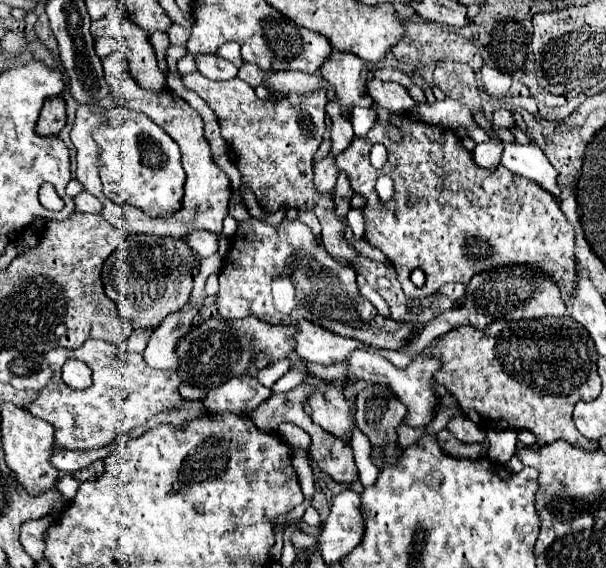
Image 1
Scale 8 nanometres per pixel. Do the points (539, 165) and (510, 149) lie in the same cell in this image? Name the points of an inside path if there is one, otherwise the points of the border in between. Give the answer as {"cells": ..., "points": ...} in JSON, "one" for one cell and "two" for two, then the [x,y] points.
{"cells":"one","points":[[525,155]]}

